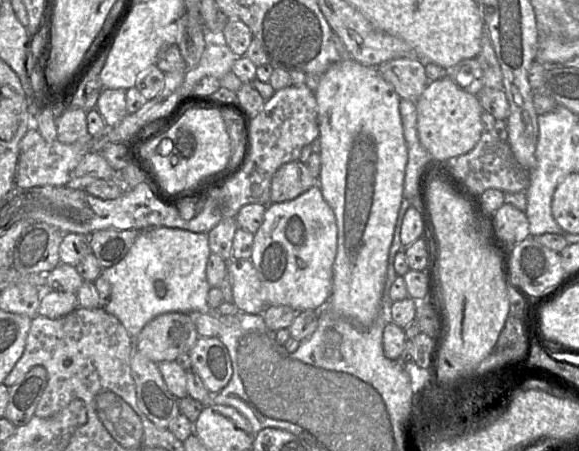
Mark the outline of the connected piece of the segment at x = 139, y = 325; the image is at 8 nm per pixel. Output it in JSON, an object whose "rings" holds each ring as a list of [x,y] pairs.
{"rings":[[[152,227],[141,230],[124,258],[101,272],[112,288],[111,299],[105,305],[104,310],[122,323],[133,340],[148,322],[161,314],[194,311],[204,314],[214,313],[207,302],[211,286],[206,277],[206,265],[210,254],[207,233],[194,233],[169,227]]]}

